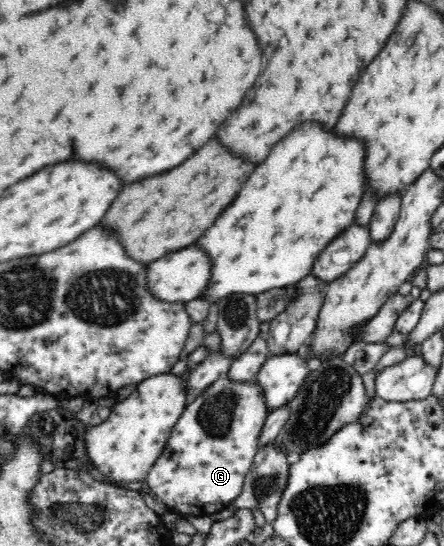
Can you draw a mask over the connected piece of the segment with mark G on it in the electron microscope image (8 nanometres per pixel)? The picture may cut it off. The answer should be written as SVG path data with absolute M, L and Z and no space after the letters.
M228 373L222 375L198 397L194 397L172 428L164 451L148 472L146 485L155 493L157 499L162 499L162 503L181 518L188 515L194 517L212 515L232 503L233 499L242 492L246 475L259 450L261 429L268 415L265 400L258 382L232 382L228 378Z

